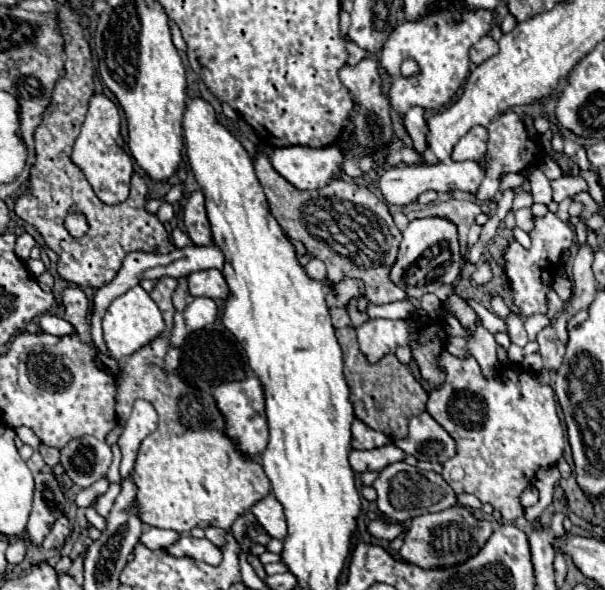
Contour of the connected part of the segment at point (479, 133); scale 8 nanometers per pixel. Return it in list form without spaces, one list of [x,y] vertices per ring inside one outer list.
[[[472,127],[452,149],[454,161],[480,161],[486,155],[488,131],[486,127]]]

